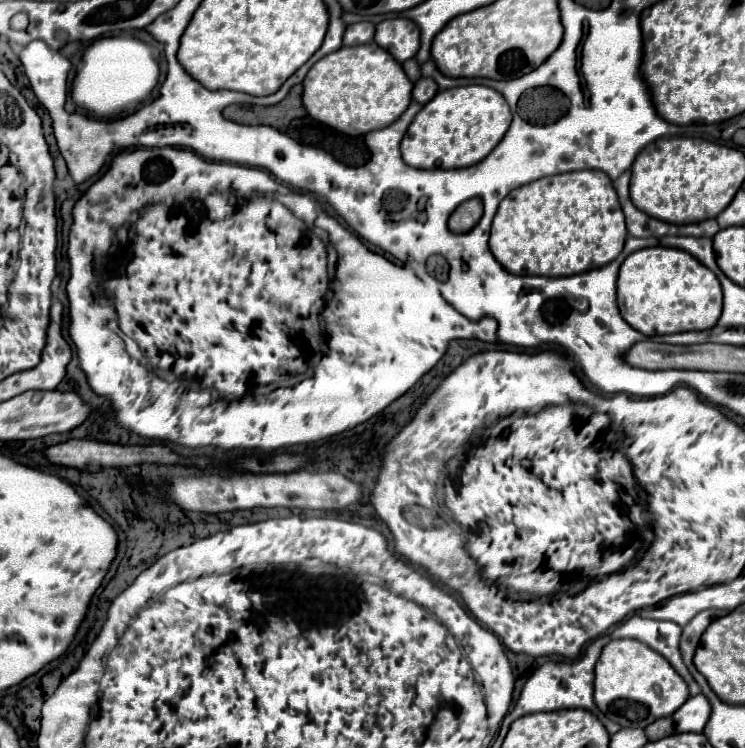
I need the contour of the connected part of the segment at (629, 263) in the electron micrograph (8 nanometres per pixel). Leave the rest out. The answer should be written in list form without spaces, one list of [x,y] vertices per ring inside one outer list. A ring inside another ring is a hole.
[[[646,247],[628,255],[620,267],[618,309],[628,325],[648,337],[704,331],[714,327],[722,313],[722,287],[716,275],[686,251]]]

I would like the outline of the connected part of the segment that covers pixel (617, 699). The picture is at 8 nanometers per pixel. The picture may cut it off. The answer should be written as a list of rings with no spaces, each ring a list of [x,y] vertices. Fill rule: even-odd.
[[[638,639],[610,641],[596,663],[594,701],[598,709],[608,715],[620,727],[640,727],[654,723],[660,717],[672,715],[688,699],[688,687],[684,679],[670,667],[670,663],[648,649]]]

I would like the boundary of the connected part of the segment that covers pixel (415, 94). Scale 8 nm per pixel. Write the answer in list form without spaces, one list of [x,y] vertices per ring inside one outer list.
[[[422,77],[414,83],[414,89],[412,89],[412,99],[418,101],[420,105],[426,105],[438,91],[438,85],[434,83],[434,79],[430,77]]]

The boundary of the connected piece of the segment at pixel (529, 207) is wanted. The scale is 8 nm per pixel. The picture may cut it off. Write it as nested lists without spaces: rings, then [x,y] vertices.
[[[574,171],[514,189],[492,221],[490,251],[514,275],[570,277],[614,261],[626,235],[624,213],[610,177],[602,171]]]

